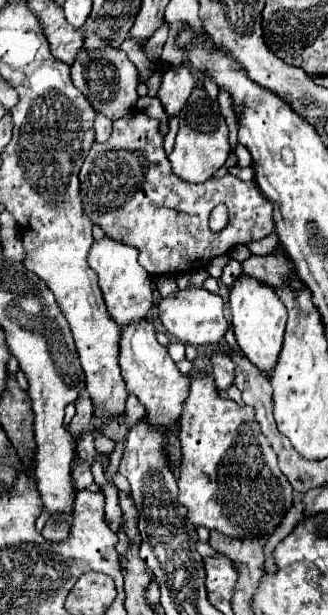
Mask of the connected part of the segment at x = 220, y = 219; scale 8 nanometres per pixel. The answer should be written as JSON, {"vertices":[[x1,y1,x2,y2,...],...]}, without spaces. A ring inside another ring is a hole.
{"vertices":[[226,205,214,207,212,213,210,213,210,229,212,231,220,231,220,229,226,227,226,223,228,223,228,209,226,209]]}

